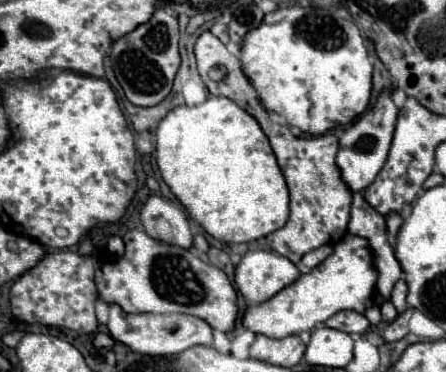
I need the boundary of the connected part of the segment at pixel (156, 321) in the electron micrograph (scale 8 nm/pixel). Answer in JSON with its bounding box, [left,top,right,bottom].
[107,305,213,355]

